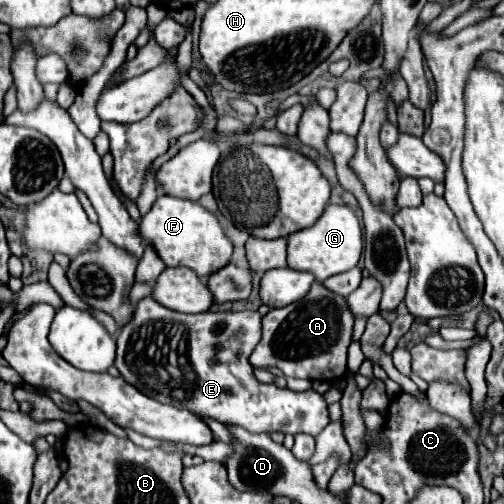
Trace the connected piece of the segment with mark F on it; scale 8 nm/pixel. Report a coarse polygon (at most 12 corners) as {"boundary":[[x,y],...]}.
{"boundary":[[160,195],[138,235],[200,279],[234,249],[200,203]]}

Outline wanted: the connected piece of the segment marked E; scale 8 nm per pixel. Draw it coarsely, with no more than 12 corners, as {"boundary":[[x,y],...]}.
{"boundary":[[152,297],[116,367],[144,395],[248,433],[328,423],[320,393],[260,383],[260,313]]}

